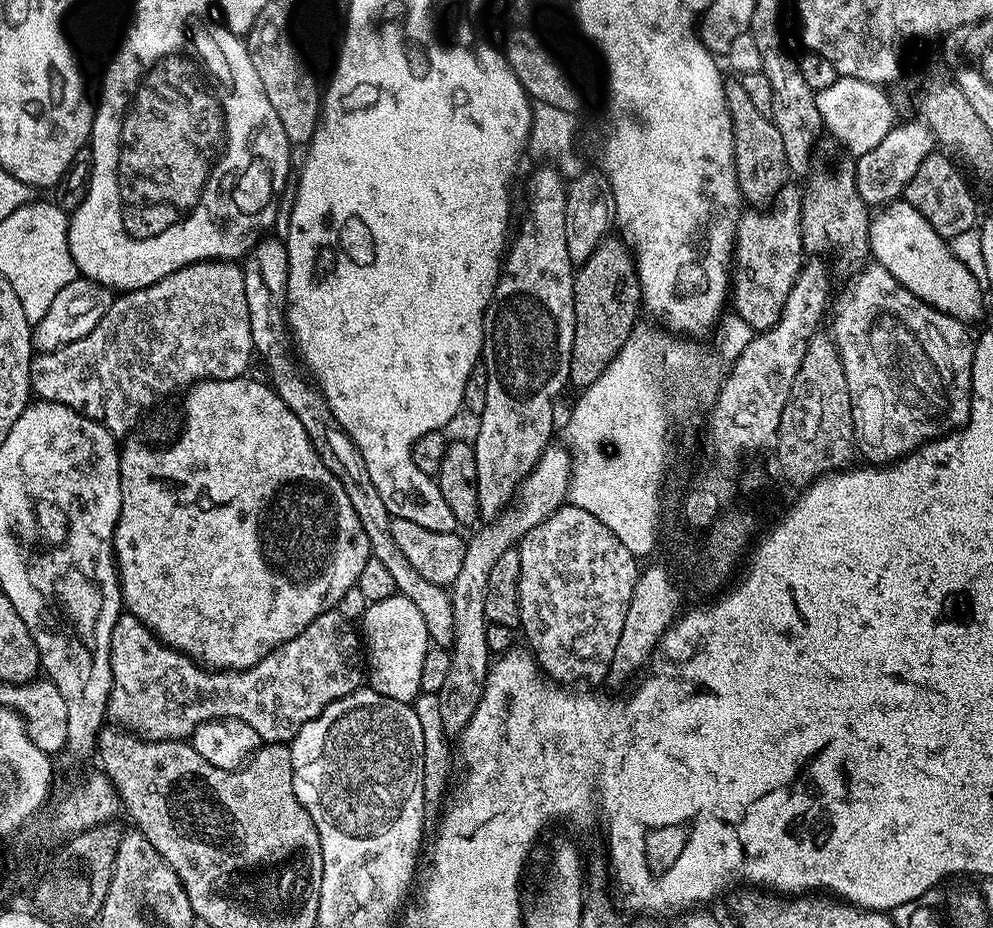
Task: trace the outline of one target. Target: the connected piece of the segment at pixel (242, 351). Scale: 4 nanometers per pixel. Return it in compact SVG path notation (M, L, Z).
M200 260L190 266L182 266L182 270L174 270L174 274L166 274L158 282L154 282L145 288L139 288L133 292L125 292L113 299L110 310L106 310L106 318L86 334L86 338L78 338L78 342L70 342L53 352L42 352L32 357L32 392L40 400L52 400L55 404L65 404L76 412L80 412L86 418L97 420L102 426L106 426L114 434L128 434L133 431L136 419L143 408L152 408L159 400L168 394L179 390L186 390L193 384L202 380L229 380L245 375L249 371L254 360L252 335L250 334L250 310L246 310L246 282L244 281L244 269L239 263L230 260Z

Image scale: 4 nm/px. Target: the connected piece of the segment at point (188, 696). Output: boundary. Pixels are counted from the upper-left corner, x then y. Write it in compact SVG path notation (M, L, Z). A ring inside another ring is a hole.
M338 610L324 612L298 638L278 645L262 662L239 670L209 670L191 656L174 650L136 616L121 614L110 642L112 689L108 698L107 719L145 740L187 741L198 726L211 720L241 720L270 744L288 744L306 722L318 718L326 706L346 698L362 684L362 640L353 621L342 618Z

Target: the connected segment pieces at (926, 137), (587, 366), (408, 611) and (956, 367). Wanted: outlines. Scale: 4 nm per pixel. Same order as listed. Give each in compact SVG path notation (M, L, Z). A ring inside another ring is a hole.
M924 122L918 124L897 123L886 134L886 138L870 150L862 154L856 162L856 181L858 192L862 194L865 204L869 206L887 206L893 201L899 201L904 194L904 188L914 178L918 166L922 166L922 158L926 158L934 150L934 137L931 129Z
M605 238L603 242L586 258L584 264L579 265L574 272L574 346L570 354L569 383L577 389L588 388L595 382L599 375L606 370L614 356L622 350L622 346L629 338L633 327L638 323L638 317L642 312L640 299L640 279L636 269L636 258L632 255L631 248L619 238Z
M402 595L382 598L369 603L362 617L362 640L366 645L366 680L370 687L386 698L394 698L394 702L412 704L416 697L421 695L422 686L422 658L426 658L430 647L426 622L422 622L422 613L410 602L410 598Z
M868 262L863 265L851 277L852 285L840 292L840 297L835 297L830 308L830 320L832 316L832 330L830 336L836 343L837 354L840 356L842 370L846 374L846 390L850 394L850 410L852 411L852 439L857 453L865 456L867 463L872 466L888 466L916 451L917 448L936 440L938 437L949 432L957 431L968 423L970 416L970 402L972 401L972 350L974 347L973 337L968 337L969 330L966 324L958 321L947 314L939 312L934 306L928 305L920 297L916 297L905 286L898 282L894 275L890 274L882 265Z

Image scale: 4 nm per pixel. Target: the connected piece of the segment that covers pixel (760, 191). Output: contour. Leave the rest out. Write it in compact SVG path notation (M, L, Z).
M727 79L724 93L731 112L735 142L736 181L741 197L756 208L771 205L790 178L786 150L783 149L782 134L774 126L771 117L758 108L749 92L738 82Z

